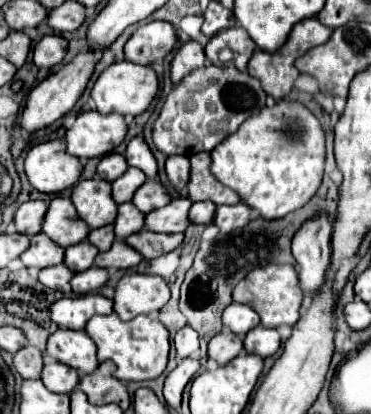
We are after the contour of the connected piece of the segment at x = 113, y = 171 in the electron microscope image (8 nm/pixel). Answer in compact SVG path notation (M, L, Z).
M111 152L111 154L103 156L103 160L99 162L97 174L107 182L115 182L121 174L125 174L127 168L129 168L129 164L127 164L125 156L117 154L117 152Z

